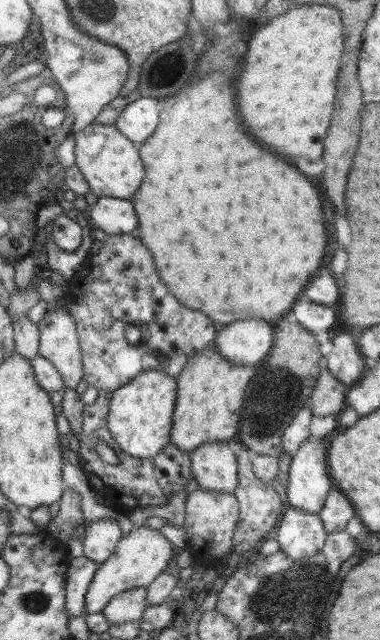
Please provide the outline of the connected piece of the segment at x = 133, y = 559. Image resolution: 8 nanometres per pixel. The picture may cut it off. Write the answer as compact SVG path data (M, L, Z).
M136 526L127 537L122 537L114 553L100 563L85 595L85 610L89 615L102 612L108 600L128 588L148 587L152 581L167 571L172 555L177 549L158 529Z

